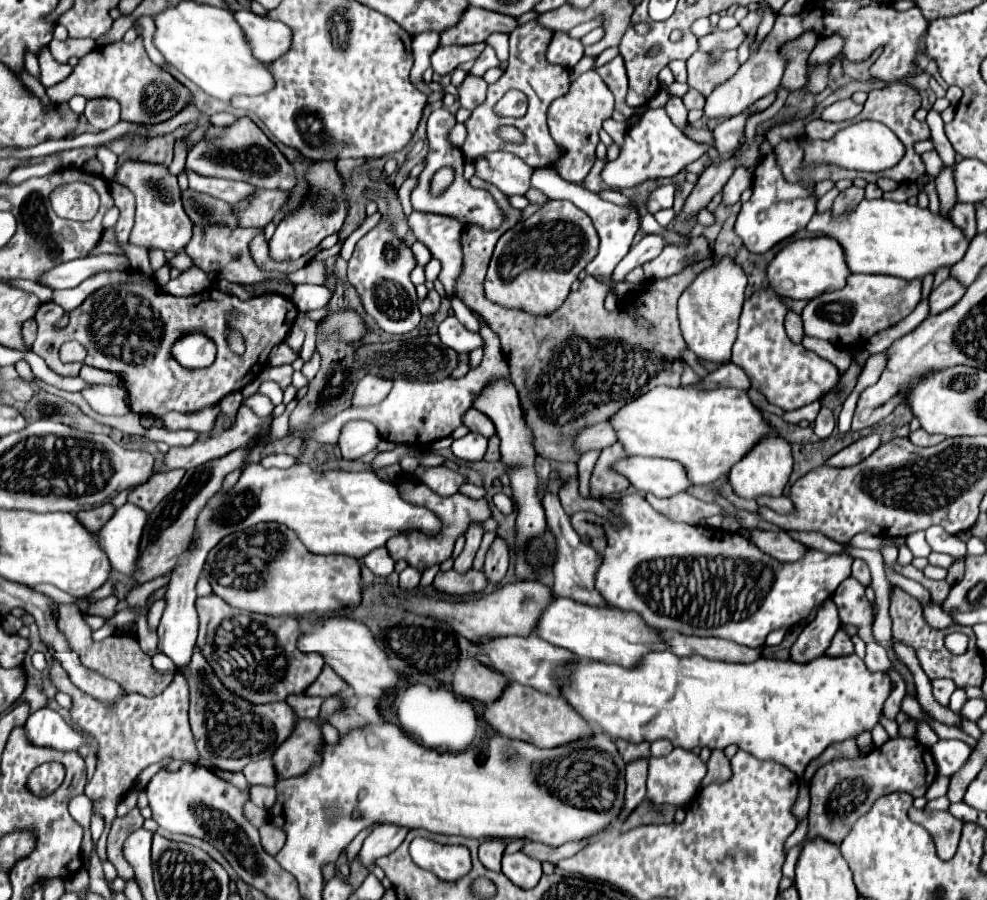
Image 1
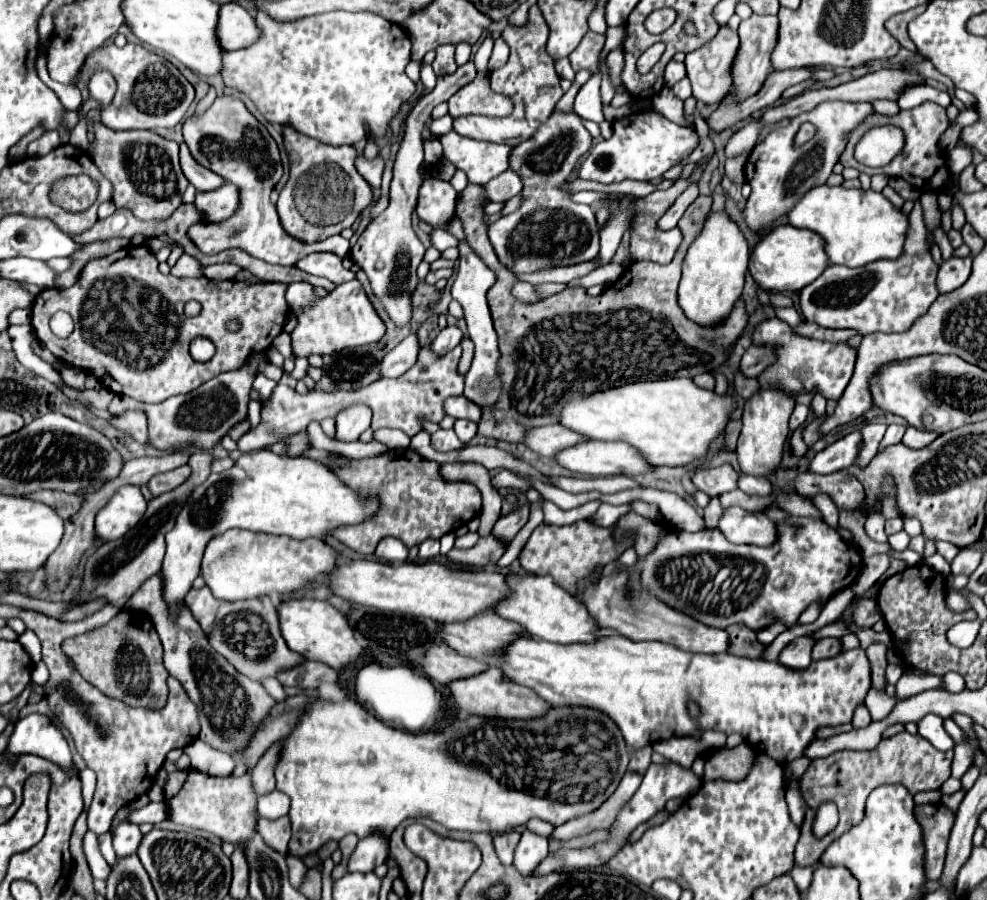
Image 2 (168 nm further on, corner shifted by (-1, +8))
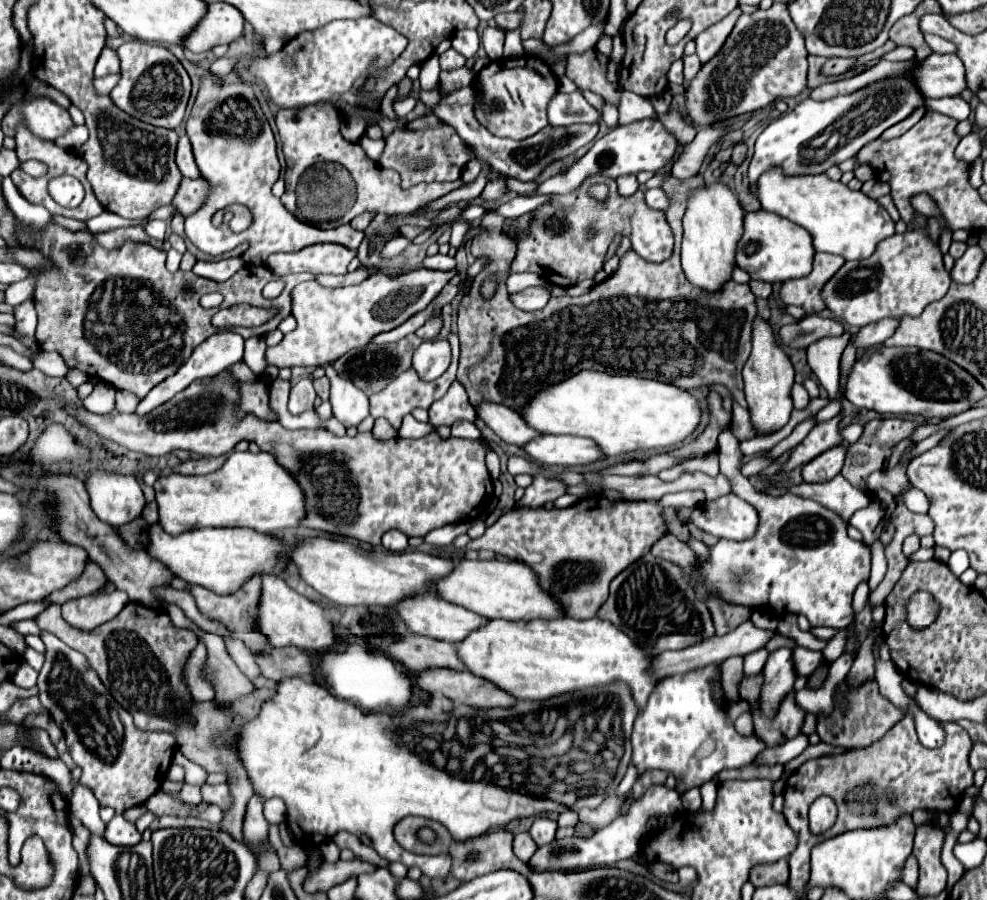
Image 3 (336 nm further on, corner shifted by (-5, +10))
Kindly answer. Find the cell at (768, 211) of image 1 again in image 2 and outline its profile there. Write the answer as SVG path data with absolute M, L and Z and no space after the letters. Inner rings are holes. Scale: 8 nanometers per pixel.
M830 100L818 104L810 112L792 118L788 126L780 126L772 130L762 142L758 142L744 168L744 176L752 186L752 194L744 210L744 218L748 226L754 232L760 232L762 228L770 226L776 218L784 216L784 210L788 210L788 206L796 198L802 198L802 194L806 194L810 188L824 184L848 144L848 134L872 114L874 114L874 106L870 102ZM806 122L816 126L816 134L804 146L794 146L794 136L800 126Z

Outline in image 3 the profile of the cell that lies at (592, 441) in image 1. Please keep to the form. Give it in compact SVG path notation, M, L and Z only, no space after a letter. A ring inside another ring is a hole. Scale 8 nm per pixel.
M484 402L476 408L476 412L478 418L484 420L508 444L524 446L528 444L528 440L534 440L536 436L544 436L544 432L536 432L534 428L528 428L528 424L524 424L524 418L518 412L502 404Z

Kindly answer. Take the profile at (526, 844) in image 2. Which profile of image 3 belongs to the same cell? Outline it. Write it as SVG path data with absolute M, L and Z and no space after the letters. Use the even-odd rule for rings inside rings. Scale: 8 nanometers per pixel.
M538 816L530 828L530 836L532 840L536 842L536 846L544 846L544 844L550 844L554 840L554 834L556 834L556 822L546 818L546 816Z

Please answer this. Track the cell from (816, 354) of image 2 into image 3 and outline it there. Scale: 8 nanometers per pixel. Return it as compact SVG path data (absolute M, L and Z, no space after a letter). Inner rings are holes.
M880 320L876 324L868 324L860 328L856 334L852 334L848 344L852 344L854 348L864 348L864 350L874 348L882 344L888 336L892 336L896 326L898 326L898 320Z

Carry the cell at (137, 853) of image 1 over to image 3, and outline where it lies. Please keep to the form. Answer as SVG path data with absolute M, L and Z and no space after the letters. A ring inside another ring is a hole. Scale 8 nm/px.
M114 816L106 826L104 838L116 846L134 846L142 840L142 834L132 822L124 820L124 816Z

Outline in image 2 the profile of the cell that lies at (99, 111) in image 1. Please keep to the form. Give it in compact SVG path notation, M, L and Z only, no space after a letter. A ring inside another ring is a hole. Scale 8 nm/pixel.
M98 70L98 72L90 78L88 90L90 90L90 96L92 96L92 98L96 98L98 102L102 102L102 108L108 106L108 102L112 100L112 94L116 92L114 76L112 76L108 70Z

